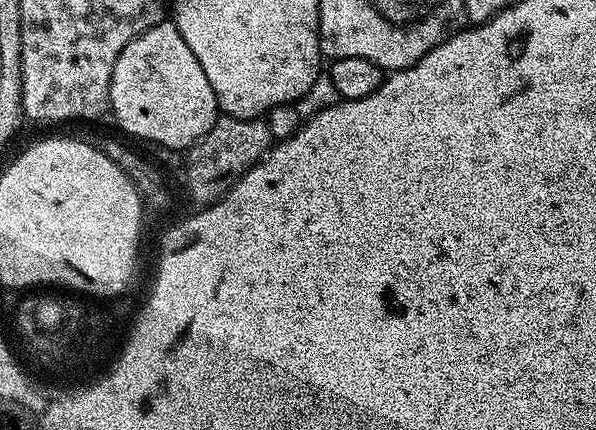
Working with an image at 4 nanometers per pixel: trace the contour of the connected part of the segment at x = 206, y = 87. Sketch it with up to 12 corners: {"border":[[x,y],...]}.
{"border":[[173,21],[126,42],[109,106],[127,134],[188,149],[219,118]]}

